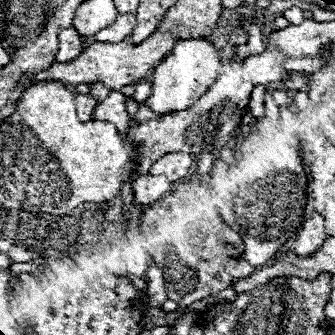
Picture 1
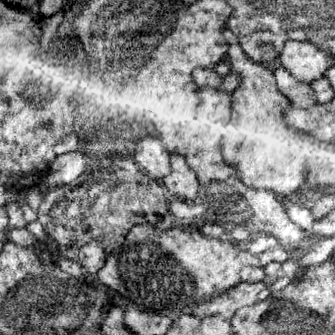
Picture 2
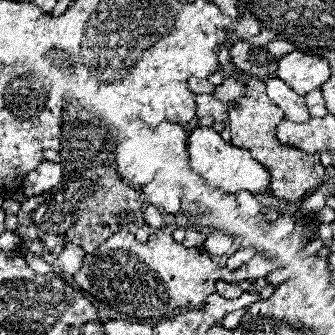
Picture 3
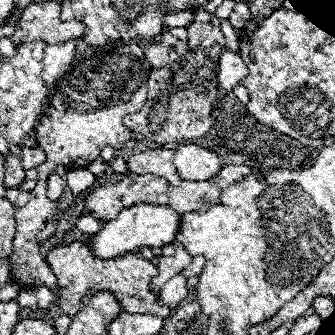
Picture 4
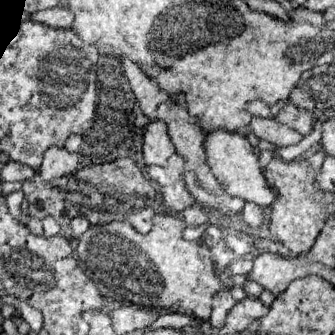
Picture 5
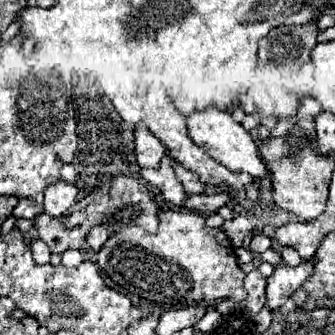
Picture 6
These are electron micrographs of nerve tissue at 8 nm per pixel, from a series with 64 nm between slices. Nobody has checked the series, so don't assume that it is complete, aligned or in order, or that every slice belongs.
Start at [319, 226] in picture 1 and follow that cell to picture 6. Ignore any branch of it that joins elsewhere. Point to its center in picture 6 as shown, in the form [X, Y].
[173, 320]

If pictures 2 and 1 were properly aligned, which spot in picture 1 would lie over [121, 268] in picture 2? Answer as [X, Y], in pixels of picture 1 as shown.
[253, 239]

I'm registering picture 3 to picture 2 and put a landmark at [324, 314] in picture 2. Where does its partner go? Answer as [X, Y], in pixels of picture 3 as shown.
[297, 331]

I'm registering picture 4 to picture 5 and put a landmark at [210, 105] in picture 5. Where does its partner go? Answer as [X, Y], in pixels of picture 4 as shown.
[214, 226]

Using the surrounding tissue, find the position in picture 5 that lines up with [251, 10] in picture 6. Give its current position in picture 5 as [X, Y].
[304, 44]

